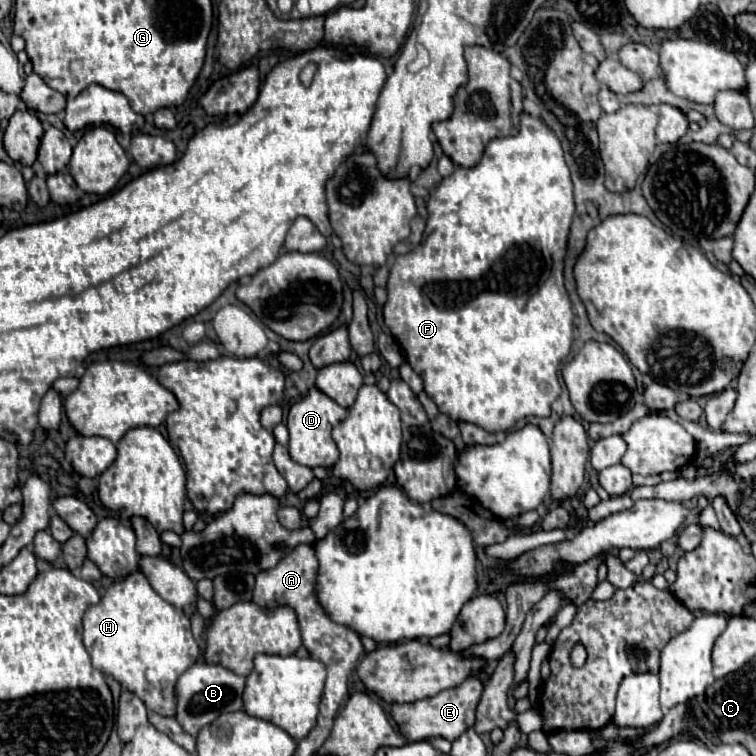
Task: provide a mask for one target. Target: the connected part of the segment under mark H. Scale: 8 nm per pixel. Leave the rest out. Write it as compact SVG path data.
M132 572L124 580L114 582L106 590L102 600L84 612L84 646L96 670L100 668L104 674L110 674L116 682L120 682L120 686L134 692L146 704L148 710L164 716L174 716L176 710L176 696L174 696L176 678L184 670L188 670L198 660L200 654L200 648L190 632L188 616L180 608L164 602L152 590L150 582L144 578L142 572Z

